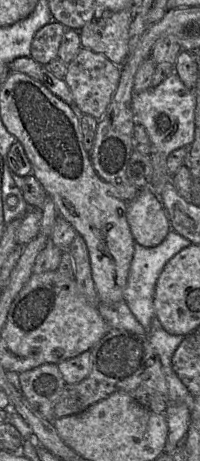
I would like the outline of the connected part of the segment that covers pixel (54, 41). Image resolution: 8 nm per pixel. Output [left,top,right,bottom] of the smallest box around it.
[31,20,66,66]

